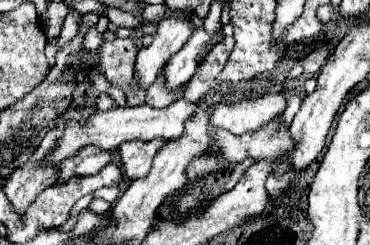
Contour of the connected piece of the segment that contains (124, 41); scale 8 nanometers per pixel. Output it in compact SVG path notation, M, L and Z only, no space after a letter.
M117 38L113 42L103 42L97 50L99 60L95 68L113 84L119 86L129 106L145 104L145 92L137 90L133 84L133 66L137 56L137 46L131 38Z

